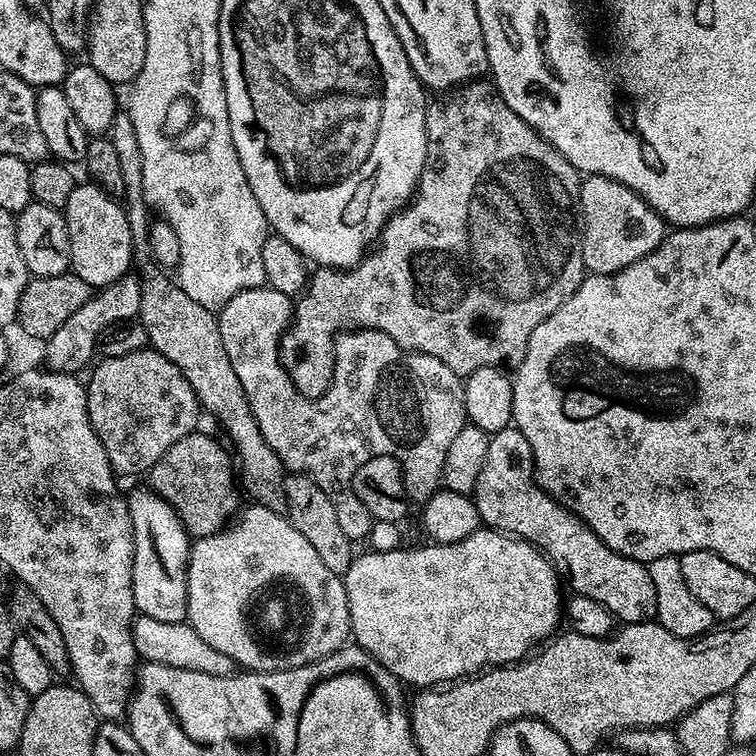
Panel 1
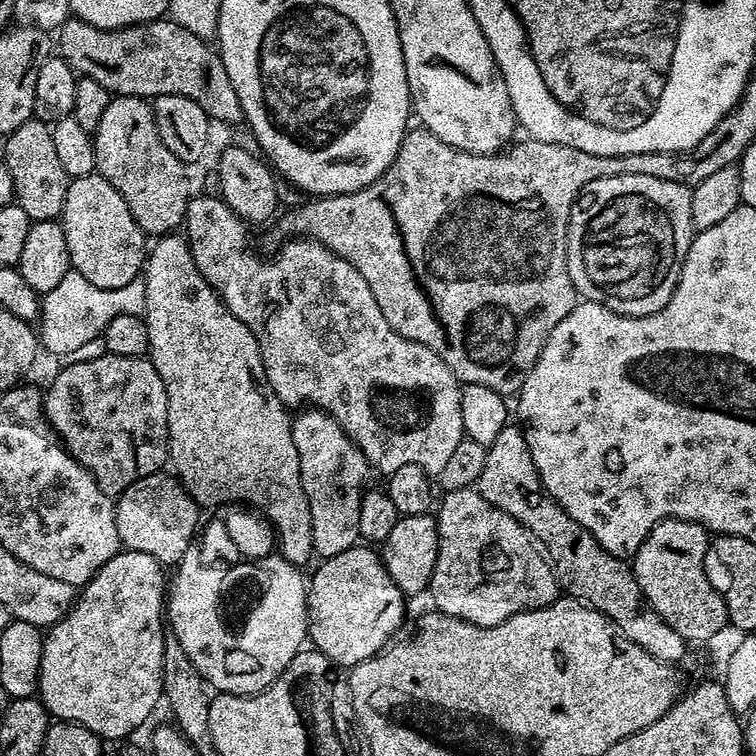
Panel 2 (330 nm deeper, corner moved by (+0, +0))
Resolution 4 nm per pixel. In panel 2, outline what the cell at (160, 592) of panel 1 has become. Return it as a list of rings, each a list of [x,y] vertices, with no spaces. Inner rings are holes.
[[[122,550],[117,556],[110,558],[110,562],[106,562],[106,566],[102,566],[102,570],[98,570],[98,574],[94,574],[94,578],[90,578],[88,584],[79,589],[76,601],[72,603],[70,611],[57,624],[53,624],[51,628],[47,629],[42,650],[38,698],[56,720],[68,720],[72,724],[86,726],[86,730],[99,736],[101,741],[109,742],[108,740],[121,739],[120,741],[123,741],[128,738],[123,738],[123,736],[138,731],[151,718],[156,703],[161,703],[164,694],[163,634],[166,631],[166,576],[164,580],[164,572],[165,569],[162,565],[154,558],[150,558],[150,554]]]

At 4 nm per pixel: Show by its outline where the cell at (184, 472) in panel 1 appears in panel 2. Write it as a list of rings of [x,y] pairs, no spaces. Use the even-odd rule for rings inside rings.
[[[161,470],[146,478],[138,478],[138,482],[126,486],[126,490],[115,497],[116,525],[120,543],[127,551],[150,554],[150,558],[154,558],[162,566],[175,566],[193,547],[202,512],[194,497],[185,490],[179,479],[172,474],[167,476],[166,473],[167,471]]]

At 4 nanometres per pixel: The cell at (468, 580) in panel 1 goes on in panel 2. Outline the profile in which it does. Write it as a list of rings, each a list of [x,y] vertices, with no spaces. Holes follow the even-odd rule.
[[[357,546],[334,558],[324,560],[321,568],[307,581],[308,640],[315,651],[321,652],[336,666],[351,666],[368,660],[374,653],[383,650],[404,624],[406,593],[390,578],[390,574],[384,568],[383,559],[371,551],[375,552],[368,546]]]

